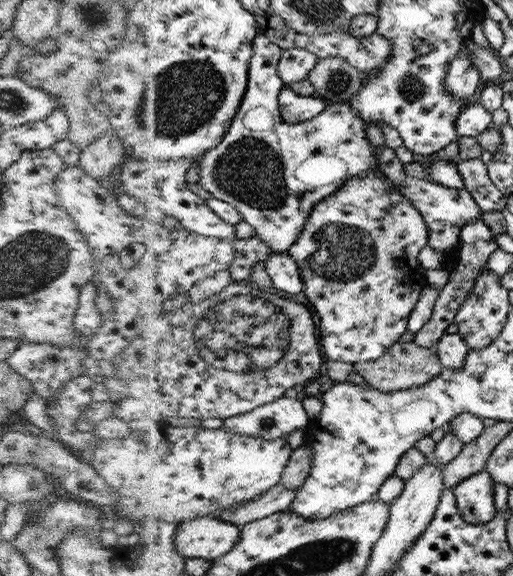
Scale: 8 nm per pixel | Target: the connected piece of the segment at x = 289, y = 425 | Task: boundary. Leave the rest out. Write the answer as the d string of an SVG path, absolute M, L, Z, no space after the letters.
M303 396L297 398L281 397L263 405L253 412L224 420L224 429L266 439L287 438L298 429L308 428L312 423L305 408Z

